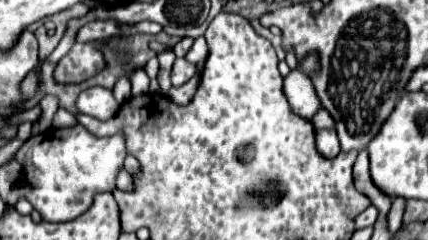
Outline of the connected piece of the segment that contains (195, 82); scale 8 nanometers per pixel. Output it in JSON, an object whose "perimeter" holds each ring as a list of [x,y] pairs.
{"perimeter":[[[193,77],[187,85],[171,87],[171,89],[169,89],[169,93],[167,93],[167,97],[169,97],[169,99],[173,99],[175,103],[179,103],[179,105],[185,105],[185,103],[189,103],[189,99],[195,95],[197,87],[199,87],[199,77]]]}

